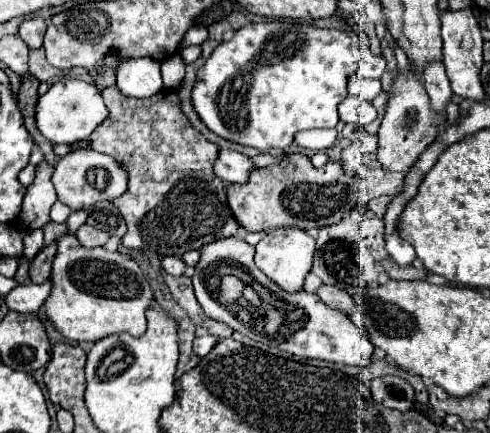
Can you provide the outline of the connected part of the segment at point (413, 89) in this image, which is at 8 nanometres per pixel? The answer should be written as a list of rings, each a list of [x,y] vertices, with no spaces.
[[[405,68],[403,74],[395,78],[393,84],[393,96],[387,100],[387,112],[383,116],[381,128],[379,128],[379,148],[377,148],[377,160],[387,172],[407,172],[411,164],[421,156],[421,152],[435,140],[437,126],[443,118],[437,116],[429,108],[429,96],[423,88],[423,82],[411,74],[409,68]]]

